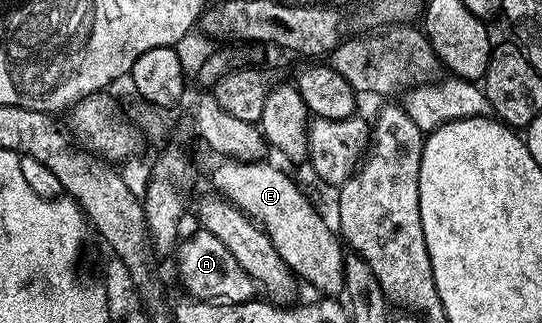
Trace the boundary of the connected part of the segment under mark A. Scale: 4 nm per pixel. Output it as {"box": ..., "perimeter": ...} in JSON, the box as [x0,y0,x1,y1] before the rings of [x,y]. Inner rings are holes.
{"box":[177,227,256,305],"perimeter":[[[201,227],[195,228],[190,238],[177,246],[178,281],[187,289],[189,296],[196,301],[212,301],[224,305],[242,305],[246,301],[255,300],[256,286],[254,280],[236,263],[236,255],[228,251],[216,235]],[[186,241],[186,242],[185,242]]]}

